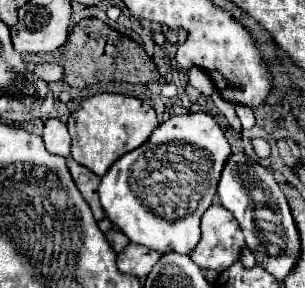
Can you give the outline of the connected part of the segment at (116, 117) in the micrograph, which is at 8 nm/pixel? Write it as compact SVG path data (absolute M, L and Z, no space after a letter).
M101 93L85 99L81 107L69 115L67 121L69 133L73 137L71 157L91 169L95 175L105 175L107 169L125 153L141 147L149 135L159 127L159 119L155 115L155 109L141 99L127 97L127 95L113 95L113 93Z

